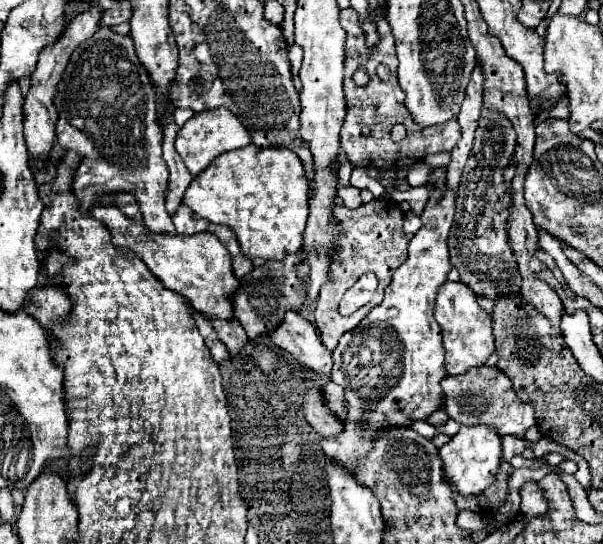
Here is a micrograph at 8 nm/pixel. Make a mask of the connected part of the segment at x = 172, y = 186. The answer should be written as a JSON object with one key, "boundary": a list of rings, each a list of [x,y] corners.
{"boundary":[[[166,114],[162,118],[162,124],[164,124],[164,146],[162,146],[162,150],[164,150],[164,160],[168,164],[168,170],[170,170],[170,184],[168,184],[168,190],[166,190],[166,210],[170,214],[174,214],[178,210],[180,202],[182,202],[186,186],[194,180],[194,176],[184,166],[180,154],[174,148],[174,136],[180,130],[180,126],[176,126],[172,114]]]}

